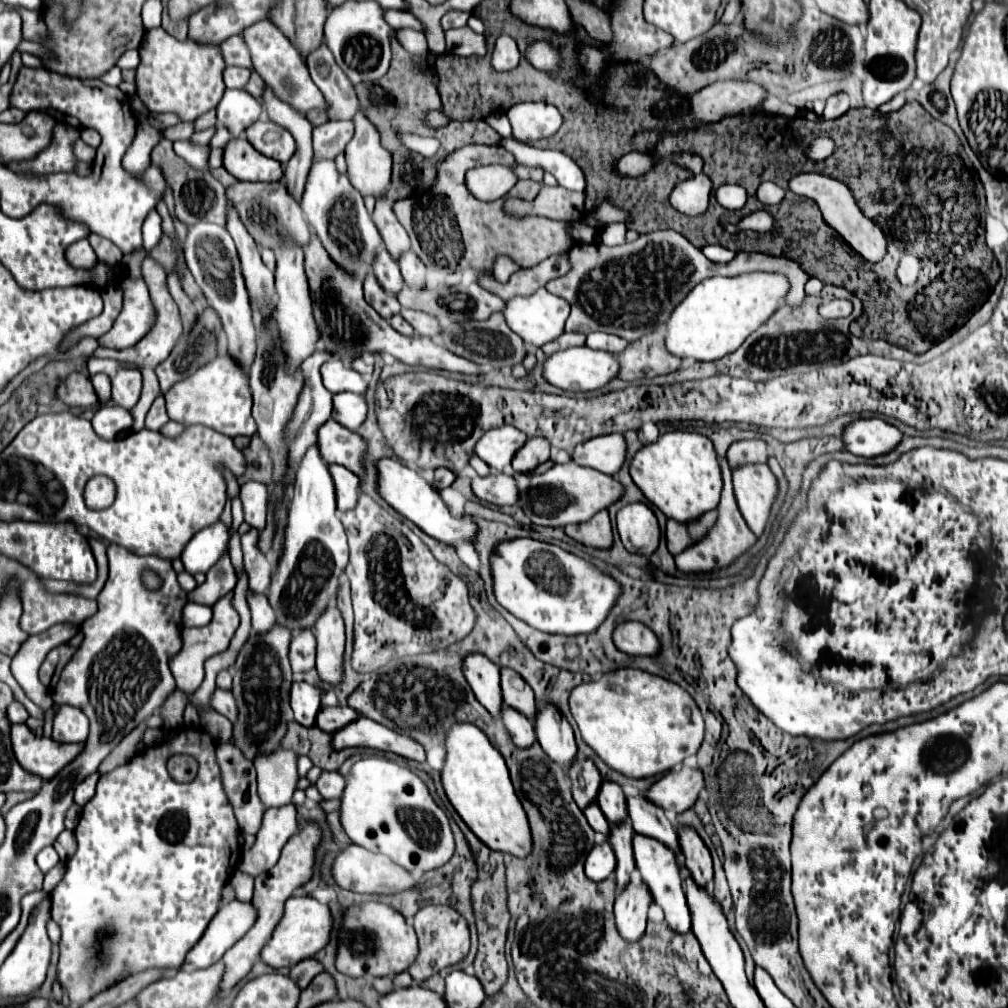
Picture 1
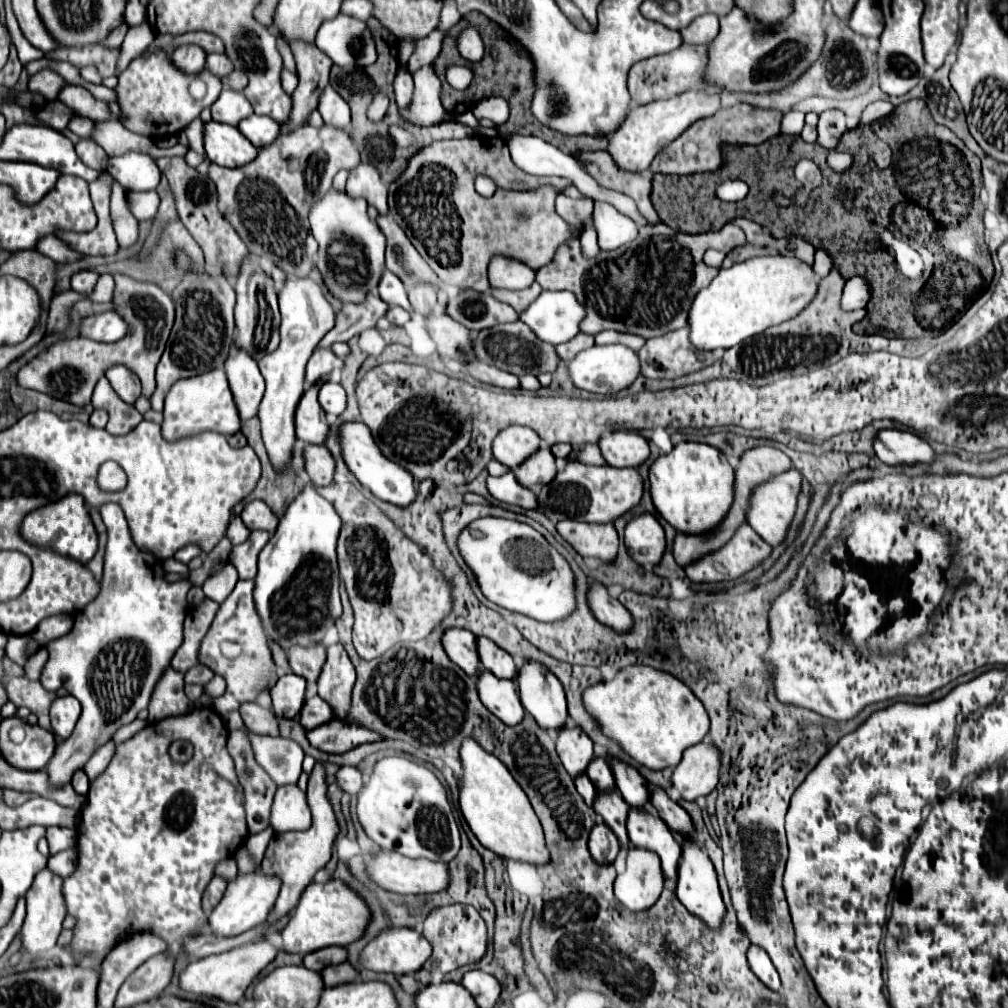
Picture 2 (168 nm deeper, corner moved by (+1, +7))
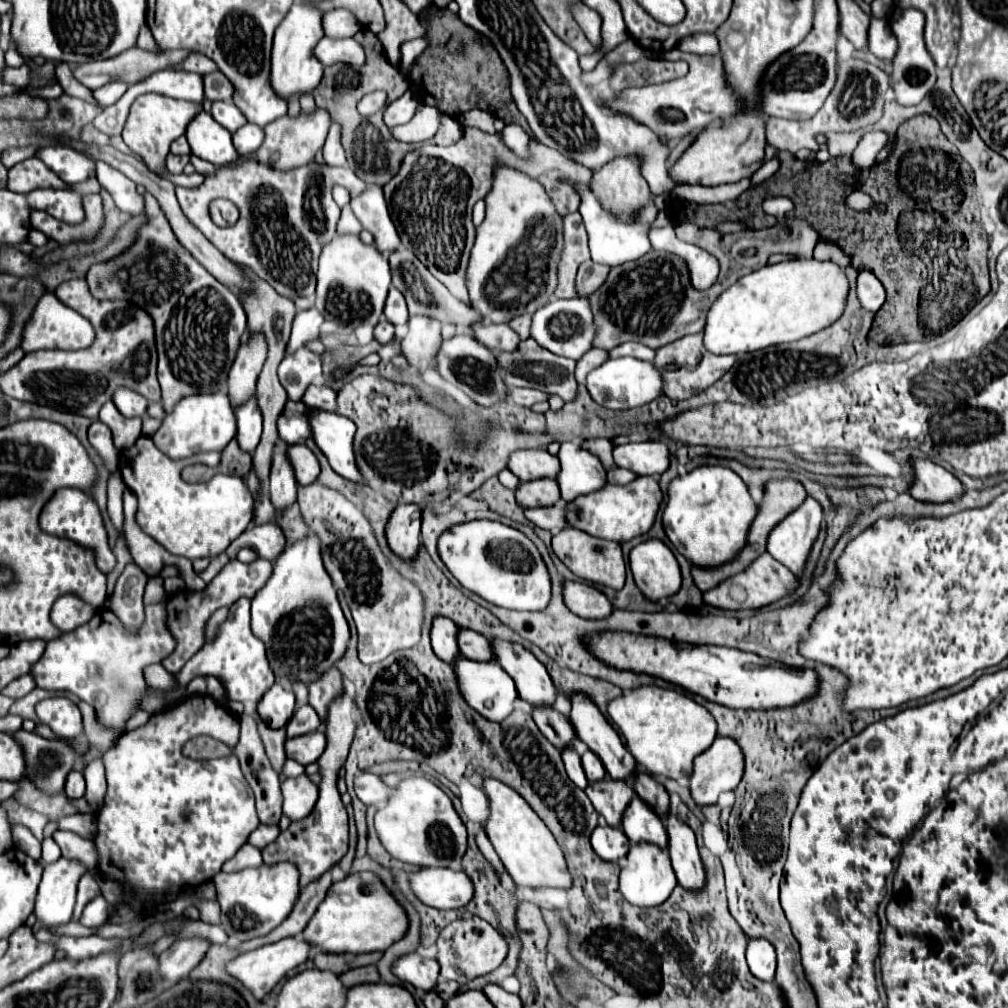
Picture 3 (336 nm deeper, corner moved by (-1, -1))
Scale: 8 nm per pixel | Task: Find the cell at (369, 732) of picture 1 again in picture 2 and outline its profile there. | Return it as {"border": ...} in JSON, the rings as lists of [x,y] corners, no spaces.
{"border":[[[336,719],[308,731],[308,741],[324,753],[344,753],[356,745],[374,743],[382,739],[384,737],[380,737],[380,733],[372,733],[370,729],[364,729],[360,725],[352,725],[352,721]]]}

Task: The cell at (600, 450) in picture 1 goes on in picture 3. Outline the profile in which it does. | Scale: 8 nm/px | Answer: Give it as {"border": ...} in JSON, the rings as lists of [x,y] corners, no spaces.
{"border":[[[662,441],[616,445],[614,463],[638,475],[662,475],[670,465],[670,449]]]}

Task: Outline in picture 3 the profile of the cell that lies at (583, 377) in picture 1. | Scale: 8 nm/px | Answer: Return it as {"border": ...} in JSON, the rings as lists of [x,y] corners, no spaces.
{"border":[[[634,357],[608,359],[604,365],[600,365],[588,375],[586,387],[598,405],[606,409],[622,411],[622,409],[634,409],[634,407],[648,405],[650,401],[654,401],[654,397],[660,397],[662,395],[662,375],[658,375],[658,369],[654,369],[654,365],[648,361],[640,361]]]}

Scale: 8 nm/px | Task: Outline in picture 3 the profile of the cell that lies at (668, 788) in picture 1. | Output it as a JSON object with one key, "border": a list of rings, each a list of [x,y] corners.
{"border":[[[716,737],[716,741],[710,745],[710,749],[706,749],[704,753],[700,753],[694,759],[694,773],[690,777],[690,791],[692,791],[692,799],[698,805],[712,805],[718,801],[718,795],[722,791],[734,791],[742,779],[744,773],[744,757],[742,757],[742,749],[738,743],[732,741],[732,737]]]}

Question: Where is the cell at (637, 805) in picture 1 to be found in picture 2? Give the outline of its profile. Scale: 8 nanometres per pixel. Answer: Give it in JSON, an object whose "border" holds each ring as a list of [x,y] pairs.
{"border":[[[612,761],[612,773],[624,801],[632,809],[646,809],[646,805],[650,803],[650,791],[646,779],[634,767],[622,761]]]}

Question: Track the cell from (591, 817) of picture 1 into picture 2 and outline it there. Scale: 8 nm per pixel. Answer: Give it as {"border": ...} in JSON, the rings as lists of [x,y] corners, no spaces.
{"border":[[[580,775],[576,781],[576,789],[578,789],[578,793],[584,797],[584,801],[588,801],[590,805],[594,805],[594,799],[596,799],[596,789],[594,789],[594,785],[592,785],[592,781],[586,777],[586,775]]]}

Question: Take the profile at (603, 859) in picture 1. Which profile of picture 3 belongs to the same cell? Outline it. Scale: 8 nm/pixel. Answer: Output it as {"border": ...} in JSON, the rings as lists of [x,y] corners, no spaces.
{"border":[[[606,825],[594,829],[592,847],[604,861],[620,861],[628,853],[630,841],[622,829],[614,829]]]}

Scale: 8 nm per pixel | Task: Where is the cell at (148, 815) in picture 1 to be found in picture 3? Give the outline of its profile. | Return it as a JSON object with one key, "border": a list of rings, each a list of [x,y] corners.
{"border":[[[190,695],[186,697],[184,701],[180,701],[178,705],[170,707],[170,709],[164,709],[156,715],[152,715],[148,719],[146,725],[134,729],[134,731],[126,731],[120,735],[120,739],[114,743],[112,749],[108,749],[104,753],[104,767],[106,767],[106,779],[108,779],[108,793],[106,793],[106,799],[104,799],[104,807],[98,811],[98,833],[94,837],[94,843],[96,843],[96,851],[100,855],[98,859],[98,869],[102,871],[102,875],[106,875],[108,879],[114,879],[114,881],[122,881],[124,883],[124,889],[126,889],[126,903],[138,907],[138,911],[144,911],[148,909],[150,905],[146,903],[146,895],[152,895],[152,893],[160,893],[160,891],[166,891],[170,885],[192,885],[192,887],[198,887],[206,881],[210,881],[218,871],[220,867],[224,865],[224,861],[228,861],[230,857],[236,855],[236,851],[248,841],[248,835],[260,825],[258,821],[258,815],[256,815],[256,807],[254,807],[254,795],[250,793],[250,785],[248,781],[244,779],[240,768],[238,757],[234,755],[228,755],[228,757],[220,757],[220,759],[212,759],[212,761],[194,761],[194,759],[188,759],[182,755],[182,747],[188,739],[192,737],[198,737],[198,735],[208,735],[208,737],[214,737],[214,739],[220,739],[224,741],[230,749],[234,749],[234,745],[238,743],[238,733],[240,733],[240,723],[236,721],[236,717],[226,709],[226,707],[220,707],[210,695]]]}

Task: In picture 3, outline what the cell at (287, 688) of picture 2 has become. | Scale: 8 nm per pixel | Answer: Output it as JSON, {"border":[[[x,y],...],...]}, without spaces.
{"border":[[[274,683],[260,699],[258,715],[266,721],[266,725],[270,725],[270,729],[282,729],[290,721],[294,707],[294,693],[286,691],[280,683]]]}

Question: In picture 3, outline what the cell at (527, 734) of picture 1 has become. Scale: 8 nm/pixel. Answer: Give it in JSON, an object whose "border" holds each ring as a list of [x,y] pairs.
{"border":[[[458,657],[458,661],[454,661],[452,669],[454,669],[462,697],[482,717],[486,717],[490,721],[502,721],[512,713],[512,703],[518,697],[518,693],[514,689],[512,677],[500,665],[496,665],[496,661],[480,661],[478,663],[478,661],[470,661],[466,657]]]}

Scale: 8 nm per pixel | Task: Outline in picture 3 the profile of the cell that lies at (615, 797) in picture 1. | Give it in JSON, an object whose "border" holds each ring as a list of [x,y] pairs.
{"border":[[[586,751],[582,755],[582,767],[584,767],[584,773],[586,773],[586,777],[588,777],[590,783],[600,781],[606,775],[606,769],[604,769],[602,761],[598,761],[598,757],[594,753],[590,753],[590,751]]]}

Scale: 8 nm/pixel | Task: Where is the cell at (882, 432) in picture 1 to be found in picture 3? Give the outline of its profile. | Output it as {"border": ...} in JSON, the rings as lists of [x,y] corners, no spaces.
{"border":[[[916,459],[916,479],[910,489],[910,495],[924,503],[942,503],[962,497],[966,491],[964,485],[944,467],[932,463],[930,459]]]}

